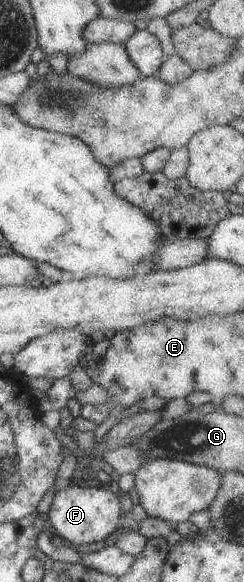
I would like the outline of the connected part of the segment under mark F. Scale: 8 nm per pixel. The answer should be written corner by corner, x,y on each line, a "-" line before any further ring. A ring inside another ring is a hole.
86,485
69,486
65,490
56,492
47,513
49,519
46,526
53,535
69,540
72,547
104,540
116,530
119,523
121,511
119,500
120,498
111,489
105,490
105,488
88,487

